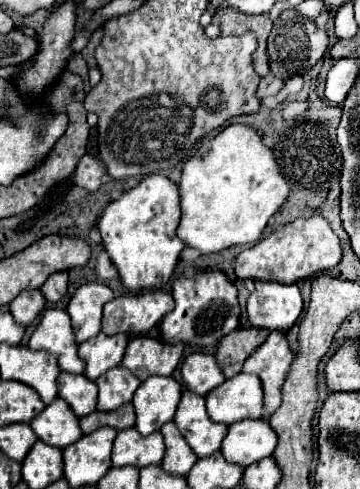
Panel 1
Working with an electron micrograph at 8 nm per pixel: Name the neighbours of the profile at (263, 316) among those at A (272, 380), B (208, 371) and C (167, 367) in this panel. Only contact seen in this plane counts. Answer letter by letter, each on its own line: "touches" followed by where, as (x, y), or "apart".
A: touches (278, 330)
B: apart
C: apart

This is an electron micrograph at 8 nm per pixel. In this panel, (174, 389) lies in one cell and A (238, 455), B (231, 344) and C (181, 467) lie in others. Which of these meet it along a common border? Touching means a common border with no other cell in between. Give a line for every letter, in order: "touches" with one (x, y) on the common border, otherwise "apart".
A: apart
B: apart
C: touches (164, 424)

